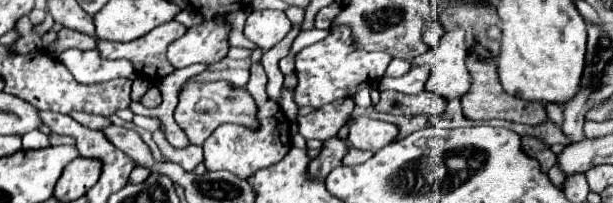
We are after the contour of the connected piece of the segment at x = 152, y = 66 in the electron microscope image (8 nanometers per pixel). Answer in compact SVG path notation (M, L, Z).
M168 21L164 25L158 25L158 29L152 29L144 37L138 37L128 43L114 43L98 39L98 51L104 59L128 59L134 63L134 69L138 75L146 75L152 81L158 81L172 73L172 65L166 61L166 47L182 37L186 27L176 21Z

